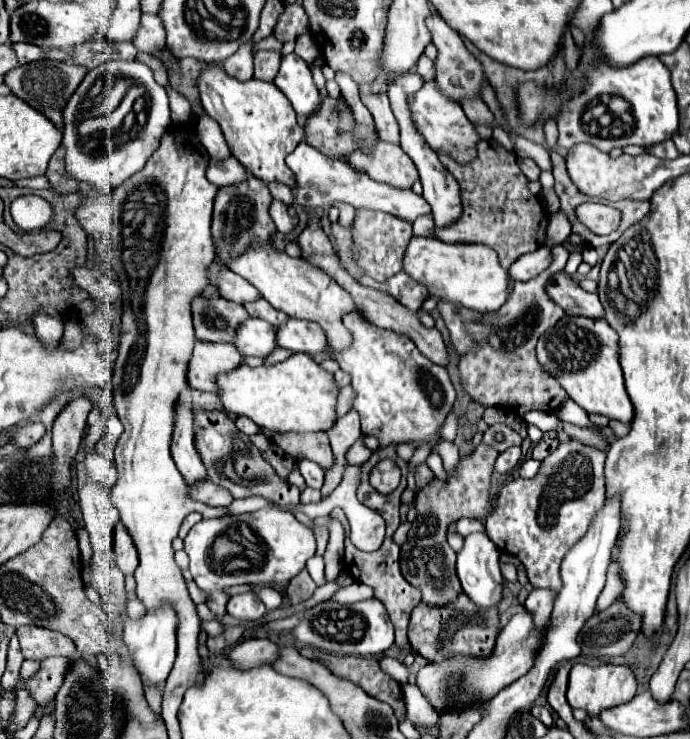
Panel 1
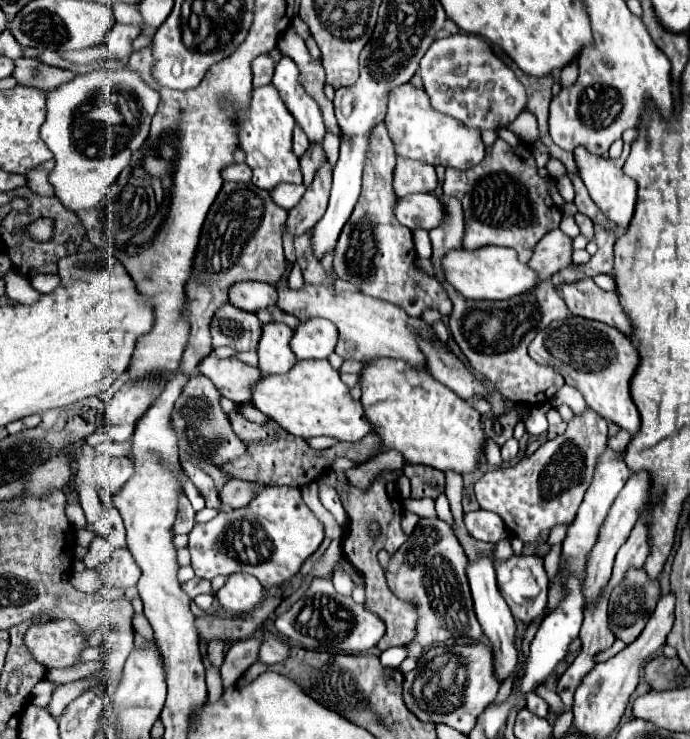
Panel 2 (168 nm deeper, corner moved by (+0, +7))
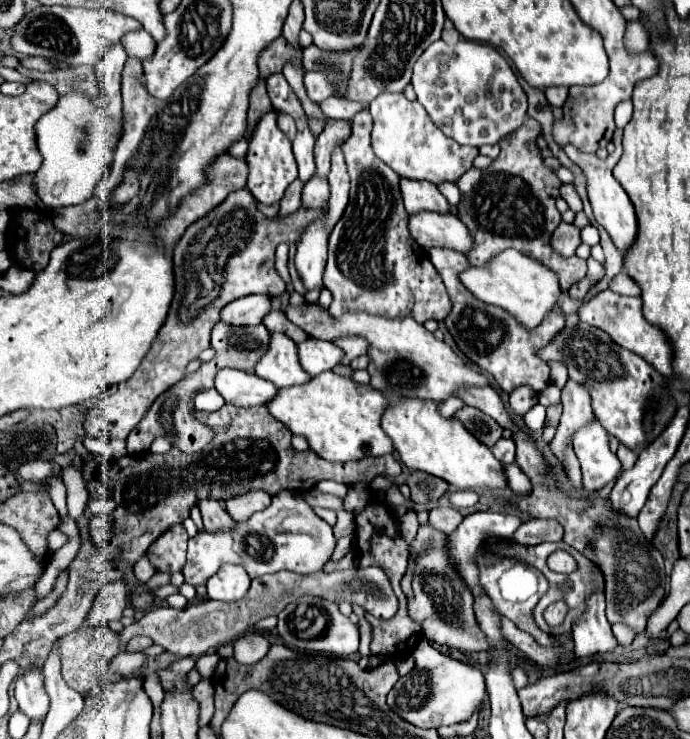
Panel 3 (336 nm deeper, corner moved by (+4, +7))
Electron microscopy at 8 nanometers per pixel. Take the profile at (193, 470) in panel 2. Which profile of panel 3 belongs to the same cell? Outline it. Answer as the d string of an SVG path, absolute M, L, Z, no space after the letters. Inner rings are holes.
M203 499L203 501L199 501L199 509L203 515L205 529L209 529L209 531L223 531L223 529L233 527L233 523L235 523L231 519L231 515L225 511L225 505L221 501Z

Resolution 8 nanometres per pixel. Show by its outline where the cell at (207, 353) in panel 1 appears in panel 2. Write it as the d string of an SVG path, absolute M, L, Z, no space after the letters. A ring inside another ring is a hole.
M215 353L207 355L197 365L197 373L209 377L219 393L237 405L251 399L251 385L261 377L259 369L239 361L237 357L221 359Z

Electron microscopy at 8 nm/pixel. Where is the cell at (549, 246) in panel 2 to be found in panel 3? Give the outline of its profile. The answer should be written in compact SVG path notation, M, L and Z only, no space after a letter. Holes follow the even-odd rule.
M561 223L551 237L553 249L565 257L575 255L579 243L581 243L581 229L575 227L573 223Z

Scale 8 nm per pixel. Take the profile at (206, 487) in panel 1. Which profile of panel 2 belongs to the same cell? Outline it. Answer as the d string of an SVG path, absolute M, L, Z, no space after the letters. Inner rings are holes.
M233 479L229 481L221 491L221 503L229 509L239 509L239 507L245 507L251 499L253 499L253 493L257 491L257 483L247 483L247 481L239 481L239 479Z

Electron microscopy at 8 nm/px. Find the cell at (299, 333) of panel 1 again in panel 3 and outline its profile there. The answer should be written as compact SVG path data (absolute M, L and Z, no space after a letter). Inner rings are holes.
M313 337L299 343L297 349L303 369L313 377L319 375L321 371L331 371L343 359L343 351L335 343L313 339Z

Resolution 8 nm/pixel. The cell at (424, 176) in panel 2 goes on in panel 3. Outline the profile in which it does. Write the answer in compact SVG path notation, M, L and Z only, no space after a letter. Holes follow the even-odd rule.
M401 179L401 193L409 215L415 215L421 211L449 213L449 201L439 193L439 189L433 183Z

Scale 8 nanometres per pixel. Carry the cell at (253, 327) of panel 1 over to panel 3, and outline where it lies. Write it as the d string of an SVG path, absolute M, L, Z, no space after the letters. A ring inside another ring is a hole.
M283 333L271 335L269 349L255 365L255 373L271 381L277 389L303 385L311 379L311 375L303 371L297 359L297 345Z

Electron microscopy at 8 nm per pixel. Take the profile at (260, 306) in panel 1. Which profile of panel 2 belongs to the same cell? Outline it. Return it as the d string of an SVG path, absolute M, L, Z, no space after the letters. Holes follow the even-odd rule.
M265 307L265 309L257 311L257 317L259 317L259 321L263 321L263 323L267 323L267 321L281 321L281 323L289 325L291 329L295 329L295 327L297 327L297 323L299 323L299 319L297 319L297 317L287 315L287 313L285 313L285 311L281 311L279 307Z

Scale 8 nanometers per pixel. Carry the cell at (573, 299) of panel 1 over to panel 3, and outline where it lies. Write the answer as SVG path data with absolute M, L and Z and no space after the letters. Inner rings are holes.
M607 289L607 291L599 293L597 297L593 297L591 301L587 301L587 303L581 305L579 319L583 323L587 323L587 325L599 327L601 331L609 333L615 343L619 343L627 351L643 357L663 377L673 379L673 365L671 365L673 363L673 347L671 347L667 335L659 327L651 325L643 317L643 301L639 297L623 297L623 295L617 295L617 293L613 293L613 291Z

